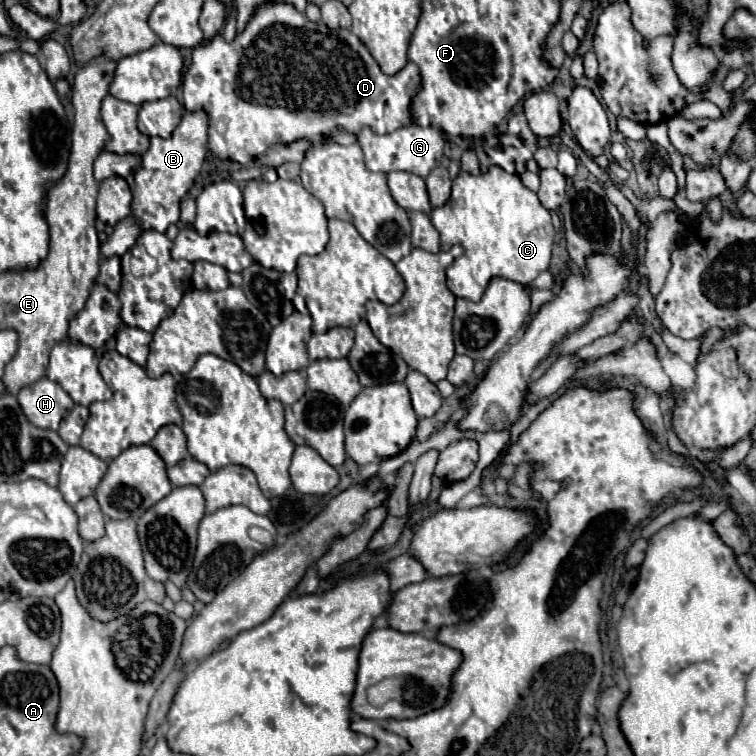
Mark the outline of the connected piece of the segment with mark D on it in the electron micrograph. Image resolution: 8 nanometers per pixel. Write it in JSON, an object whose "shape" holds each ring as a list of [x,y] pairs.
{"shape":[[[272,1],[272,3],[264,3],[256,9],[252,21],[248,23],[248,27],[244,29],[244,33],[236,35],[232,43],[226,43],[222,39],[222,35],[216,35],[210,43],[204,43],[204,45],[198,45],[194,47],[192,51],[192,65],[188,67],[186,75],[184,75],[184,83],[182,83],[182,89],[184,89],[184,107],[188,111],[198,111],[198,109],[204,109],[208,115],[210,115],[210,129],[208,129],[208,147],[210,151],[218,157],[218,159],[230,159],[230,161],[238,161],[242,165],[250,163],[254,157],[262,155],[270,145],[286,145],[286,143],[292,143],[296,139],[320,139],[320,135],[324,133],[332,133],[336,131],[336,127],[344,127],[346,131],[350,133],[358,133],[362,127],[370,127],[374,133],[392,133],[400,127],[406,127],[410,125],[410,97],[414,97],[414,93],[418,91],[418,85],[420,85],[420,73],[418,73],[418,67],[410,61],[406,63],[404,69],[400,69],[396,75],[384,75],[380,71],[380,67],[376,65],[374,57],[370,55],[370,51],[366,49],[366,45],[348,29],[328,29],[322,21],[318,23],[312,23],[306,19],[306,15],[302,15],[300,11],[296,11],[292,5],[288,3],[280,3],[280,1]]]}

